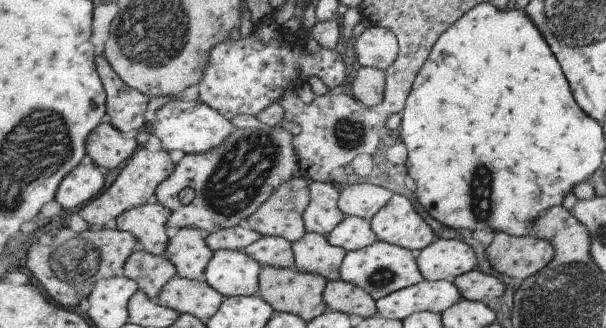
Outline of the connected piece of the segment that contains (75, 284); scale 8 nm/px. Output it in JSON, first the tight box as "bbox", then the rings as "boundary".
{"bbox":[25,226,140,308],"boundary":[[[69,226],[56,231],[49,245],[38,241],[31,244],[25,250],[26,266],[36,280],[43,284],[51,298],[55,298],[65,308],[75,308],[83,298],[88,298],[98,280],[123,275],[130,256],[140,247],[139,240],[129,231],[95,227],[75,236],[75,231]]]}

